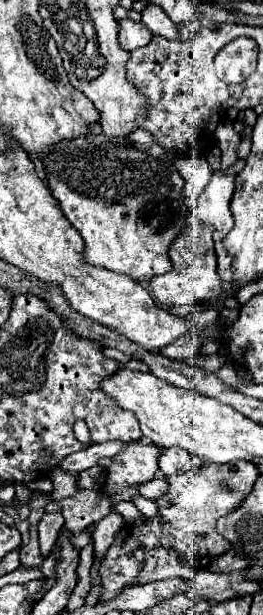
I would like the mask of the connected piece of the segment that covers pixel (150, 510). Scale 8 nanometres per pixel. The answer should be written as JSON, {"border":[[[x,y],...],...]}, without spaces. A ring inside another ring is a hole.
{"border":[[[141,495],[136,496],[133,499],[133,503],[139,510],[141,510],[142,514],[145,515],[146,517],[154,517],[158,513],[158,506],[157,504],[151,500],[147,499]]]}

